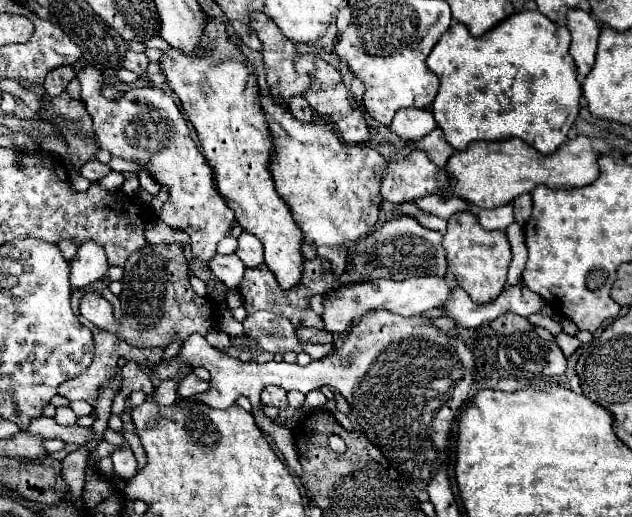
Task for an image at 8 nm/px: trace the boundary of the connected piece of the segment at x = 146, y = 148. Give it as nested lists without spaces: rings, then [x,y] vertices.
[[[90,65],[82,69],[78,79],[82,85],[82,97],[86,99],[86,109],[94,121],[98,147],[110,151],[114,157],[140,161],[158,183],[170,187],[170,197],[162,207],[160,221],[184,229],[192,237],[192,257],[208,267],[208,261],[216,255],[216,243],[230,235],[236,217],[216,191],[212,169],[192,141],[190,129],[172,97],[158,87],[144,87],[130,89],[120,101],[108,101],[100,93],[104,87],[102,73]]]

